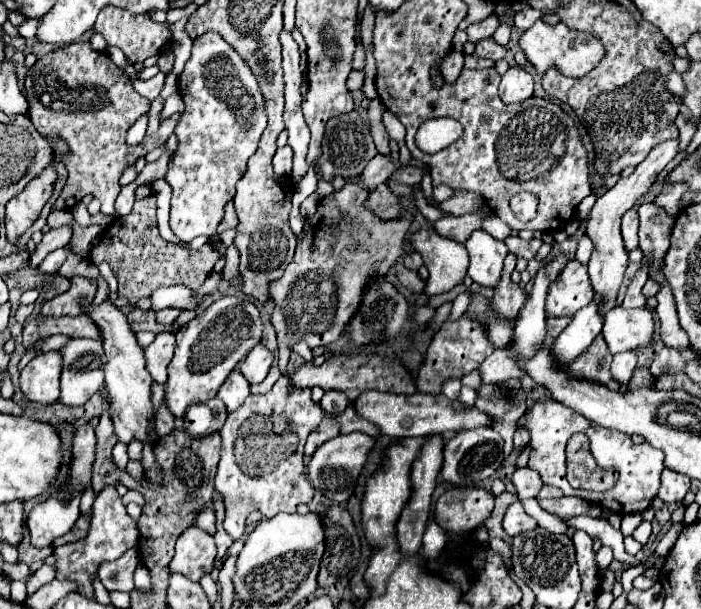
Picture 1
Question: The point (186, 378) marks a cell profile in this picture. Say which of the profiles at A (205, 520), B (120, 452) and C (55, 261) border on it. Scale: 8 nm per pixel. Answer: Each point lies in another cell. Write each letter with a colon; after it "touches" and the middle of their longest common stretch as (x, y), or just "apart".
A: apart
B: apart
C: apart

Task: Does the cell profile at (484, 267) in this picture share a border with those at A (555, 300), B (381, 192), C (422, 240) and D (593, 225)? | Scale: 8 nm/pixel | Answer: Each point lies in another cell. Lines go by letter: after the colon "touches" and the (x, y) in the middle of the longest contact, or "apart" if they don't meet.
A: apart
B: apart
C: touches (469, 259)
D: apart

